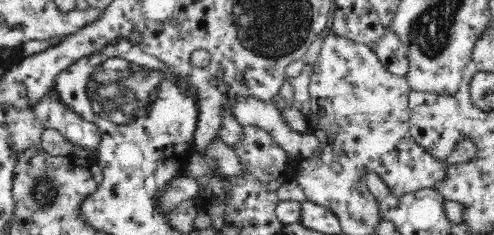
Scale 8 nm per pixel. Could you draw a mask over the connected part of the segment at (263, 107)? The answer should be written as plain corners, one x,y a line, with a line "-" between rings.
237,95
233,107
234,115
243,127
249,125
261,127
294,158
310,157
318,149
318,138
311,133
293,129
273,102
253,95

